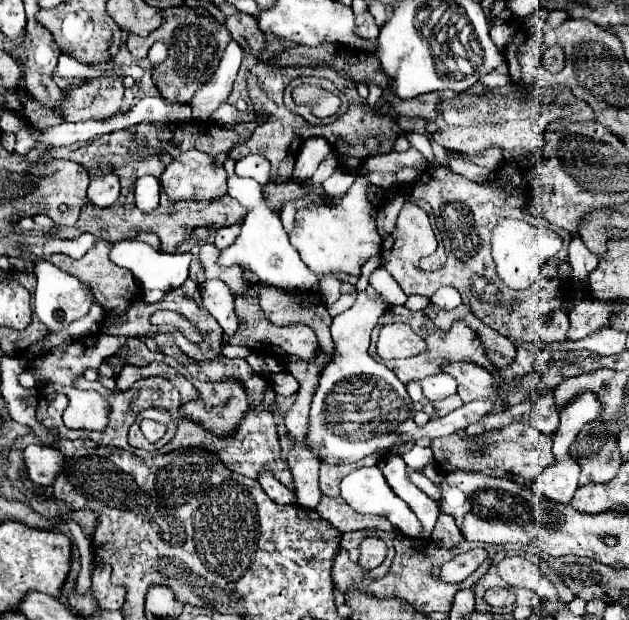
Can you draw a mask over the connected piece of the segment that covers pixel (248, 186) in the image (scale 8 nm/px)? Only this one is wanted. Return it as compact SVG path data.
M239 175L227 177L227 187L229 187L227 193L231 197L235 197L241 205L245 205L249 209L249 215L247 215L247 221L241 227L241 235L235 241L235 245L221 251L219 263L223 267L229 267L233 263L241 265L241 267L247 267L259 277L261 283L269 283L269 285L275 285L279 289L295 289L295 291L301 291L301 289L307 291L309 287L317 289L319 287L317 275L307 271L299 253L295 253L295 249L289 245L289 237L283 231L279 215L271 213L271 209L265 205L263 193L261 193L263 187L257 181L245 179L245 177L239 177Z

